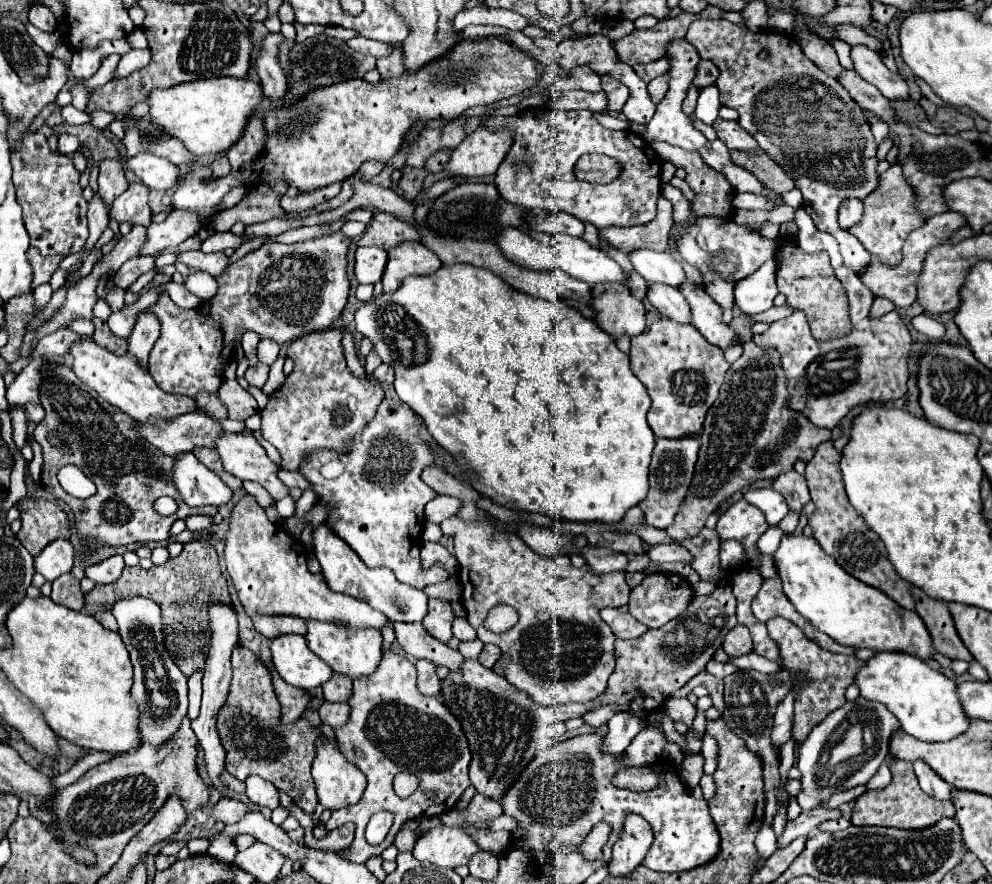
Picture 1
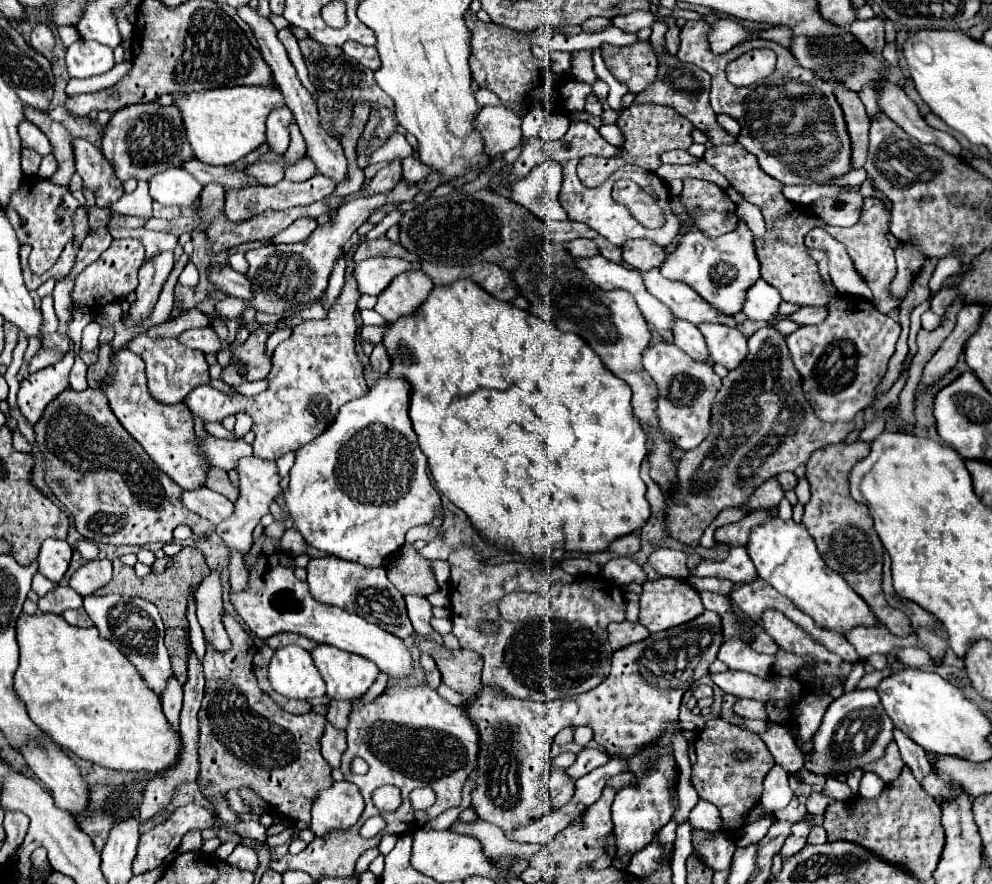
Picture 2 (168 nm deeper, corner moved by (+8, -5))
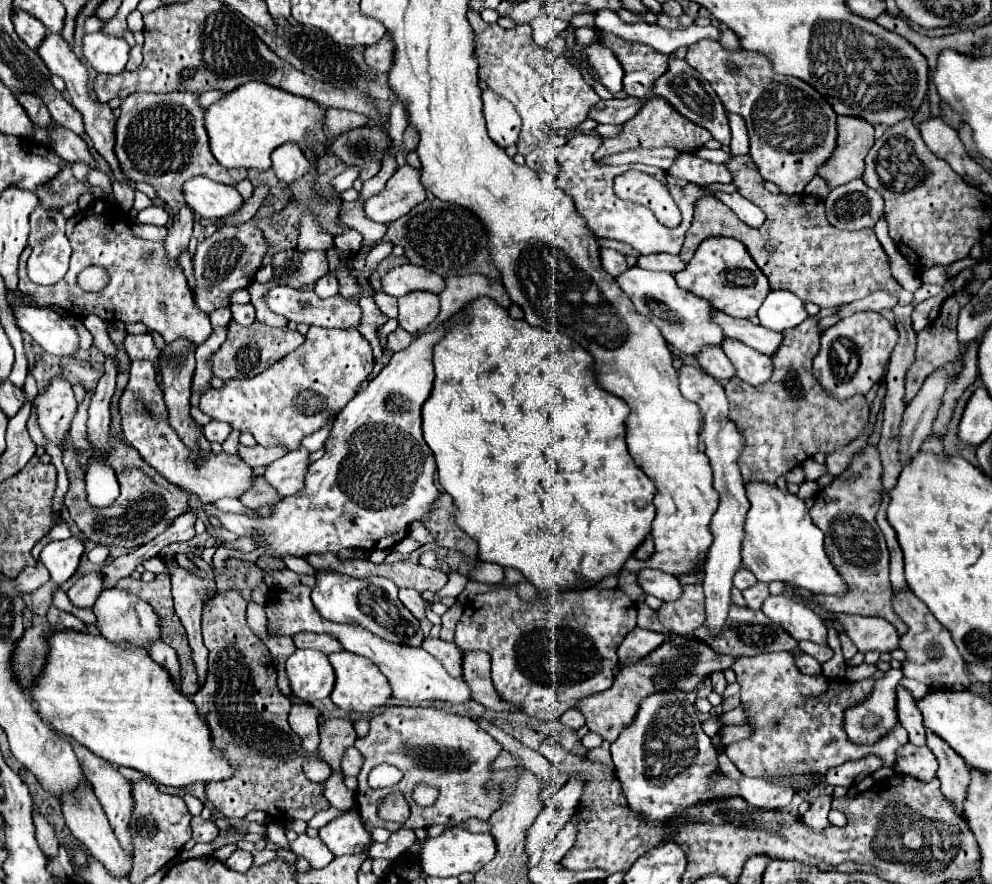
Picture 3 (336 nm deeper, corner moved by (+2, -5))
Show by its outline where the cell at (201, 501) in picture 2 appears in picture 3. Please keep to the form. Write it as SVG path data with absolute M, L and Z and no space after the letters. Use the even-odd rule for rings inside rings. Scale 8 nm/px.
M458 311L450 319L442 321L434 331L416 337L406 349L394 353L390 363L380 371L380 375L374 377L368 383L368 387L360 389L350 403L346 403L346 409L338 413L334 421L334 429L328 441L324 443L326 455L310 465L306 475L306 487L300 493L282 499L276 507L272 507L272 513L264 519L238 515L238 513L224 513L208 503L204 505L206 513L216 515L224 529L240 537L260 535L262 541L260 545L256 545L256 549L260 547L266 549L260 557L274 557L274 559L284 559L288 555L308 557L312 553L338 553L342 549L374 551L374 549L390 549L396 543L400 543L408 535L408 525L416 519L422 519L430 511L430 505L438 499L438 487L432 481L436 465L430 447L422 439L420 409L432 391L434 345L448 333L454 321L466 323L468 317L464 311ZM386 405L396 405L396 413L388 411Z

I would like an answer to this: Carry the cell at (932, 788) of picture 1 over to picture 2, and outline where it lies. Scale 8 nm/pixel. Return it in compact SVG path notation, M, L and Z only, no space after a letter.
M894 729L894 741L900 749L900 755L902 755L902 761L906 763L906 767L912 769L912 775L916 777L916 781L924 781L924 777L932 771L930 763L928 763L928 757L926 757L926 751L920 749L914 741L910 741L902 731Z

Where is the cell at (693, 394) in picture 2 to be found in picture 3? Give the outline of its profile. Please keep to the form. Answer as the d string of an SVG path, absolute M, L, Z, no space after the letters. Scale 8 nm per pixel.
M680 367L678 369L680 375L680 391L686 399L694 401L700 405L702 413L704 413L704 425L700 431L700 437L706 443L706 455L710 459L712 471L714 471L714 487L720 493L720 507L716 511L716 515L712 517L712 535L714 535L714 543L708 551L708 559L704 565L704 593L706 593L706 627L712 635L720 633L726 617L728 617L728 609L730 609L730 589L732 589L732 577L734 573L740 569L742 557L740 557L740 547L742 547L742 521L746 517L746 511L750 507L750 503L746 501L746 493L744 493L744 479L740 475L738 469L738 457L744 449L744 441L742 441L742 433L738 429L738 425L734 425L734 421L730 421L728 415L728 399L724 393L724 387L710 377L708 373L696 369L696 367Z

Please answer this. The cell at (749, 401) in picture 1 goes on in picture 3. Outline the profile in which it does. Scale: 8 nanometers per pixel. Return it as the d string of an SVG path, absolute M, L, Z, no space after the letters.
M808 317L802 325L788 329L784 333L784 343L772 355L774 373L768 383L764 383L760 387L750 387L744 381L740 381L738 377L734 377L724 387L728 403L730 403L730 417L742 429L742 435L746 439L746 449L742 451L742 457L738 459L744 481L756 477L756 479L774 483L780 475L802 465L814 453L830 453L830 451L836 451L838 447L842 447L844 443L850 443L868 425L870 409L868 409L864 395L854 395L846 401L838 401L838 399L830 397L828 393L824 393L822 385L818 385L816 377L812 375L812 359L820 349L820 333L822 333L818 323L820 323L818 317Z

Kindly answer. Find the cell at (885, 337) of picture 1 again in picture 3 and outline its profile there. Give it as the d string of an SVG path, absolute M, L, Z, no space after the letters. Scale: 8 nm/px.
M854 313L822 333L820 353L814 357L812 373L826 393L836 399L848 399L856 393L866 395L870 387L882 377L884 365L888 363L896 343L898 331L880 313Z

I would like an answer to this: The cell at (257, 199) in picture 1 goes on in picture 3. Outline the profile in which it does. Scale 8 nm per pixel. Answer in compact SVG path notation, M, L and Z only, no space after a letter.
M326 109L326 125L324 131L330 131L328 139L334 139L336 135L356 129L360 125L366 125L368 117L352 113L352 111L344 111L344 109Z

